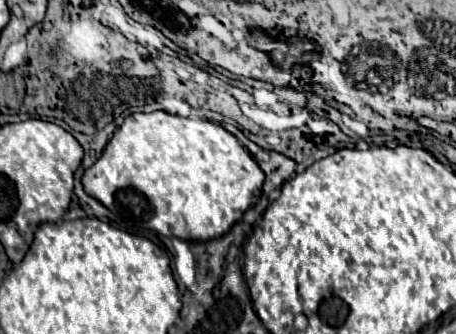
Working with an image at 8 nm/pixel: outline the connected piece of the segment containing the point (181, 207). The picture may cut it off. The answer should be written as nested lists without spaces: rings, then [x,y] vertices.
[[[165,111],[133,113],[125,117],[103,151],[101,159],[83,175],[85,193],[101,201],[113,215],[137,225],[133,227],[119,221],[129,231],[145,227],[183,241],[211,241],[225,235],[259,199],[265,179],[255,159],[227,129],[207,119],[183,119]]]

